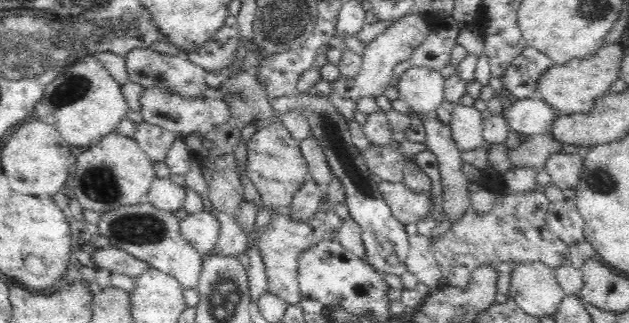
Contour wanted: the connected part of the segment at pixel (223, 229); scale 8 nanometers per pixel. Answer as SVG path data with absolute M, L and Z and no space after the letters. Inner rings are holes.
M215 211L214 214L220 223L220 233L218 241L215 243L215 251L219 251L221 255L233 255L233 257L245 253L248 248L248 233L237 224L235 214L218 211Z

